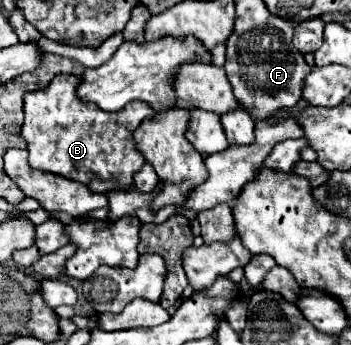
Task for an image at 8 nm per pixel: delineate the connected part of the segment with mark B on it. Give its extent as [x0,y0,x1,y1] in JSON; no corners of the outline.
[21,74,153,192]

